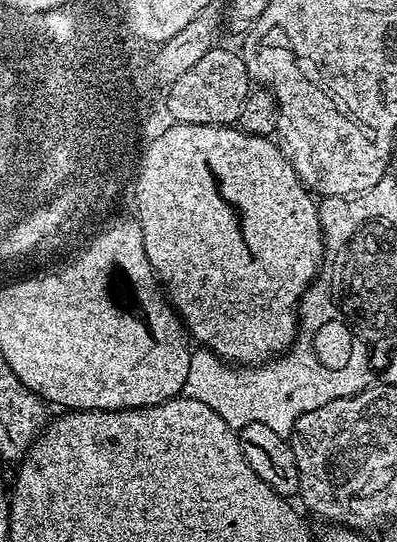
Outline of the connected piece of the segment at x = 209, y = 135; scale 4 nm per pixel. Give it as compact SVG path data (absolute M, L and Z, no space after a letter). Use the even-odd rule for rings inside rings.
M180 124L148 150L148 192L131 207L142 228L146 255L151 255L154 272L191 341L201 342L208 349L205 351L228 364L263 364L283 355L293 345L291 342L298 338L300 297L315 280L324 255L324 234L320 230L317 203L300 182L287 153L272 142L275 141L271 137L249 136L231 126L198 128L197 125ZM216 146L224 146L224 162L228 165L224 174L226 189L223 186L220 194L234 206L228 216L234 222L228 242L236 245L236 249L231 254L216 254L216 262L212 262L212 232L209 228L216 207L212 203L212 192L218 186L206 175L188 168L187 162L198 165L200 160L196 155L212 154Z

